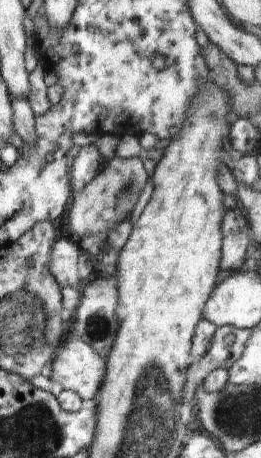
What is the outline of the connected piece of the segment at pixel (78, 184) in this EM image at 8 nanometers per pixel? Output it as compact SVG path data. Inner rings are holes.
M95 144L79 147L79 151L70 163L70 191L78 193L98 175L100 171L100 152Z

